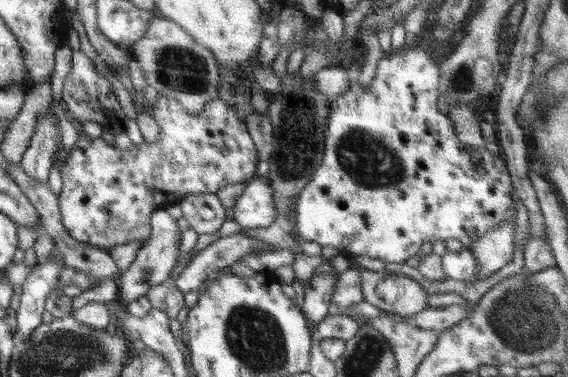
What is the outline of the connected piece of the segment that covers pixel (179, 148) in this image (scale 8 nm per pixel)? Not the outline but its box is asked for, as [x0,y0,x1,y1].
[59,95,259,251]

